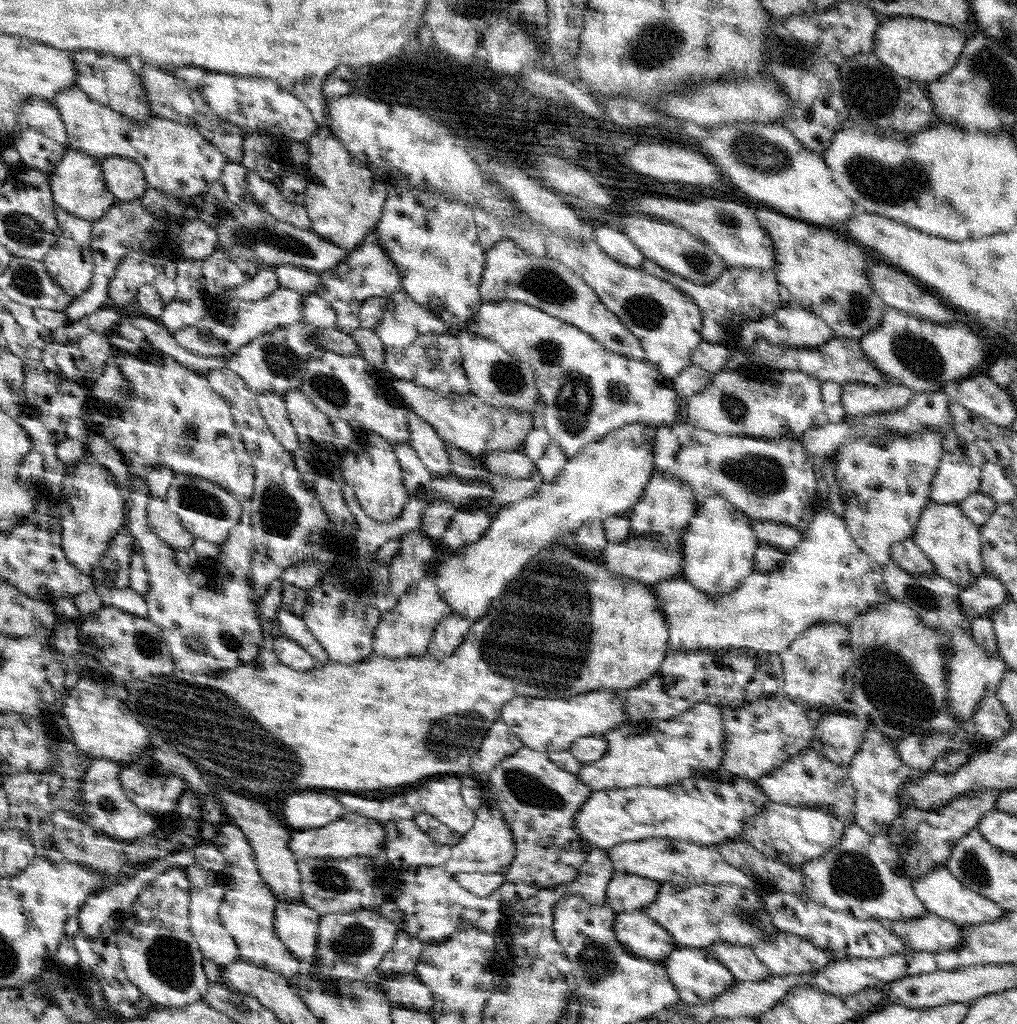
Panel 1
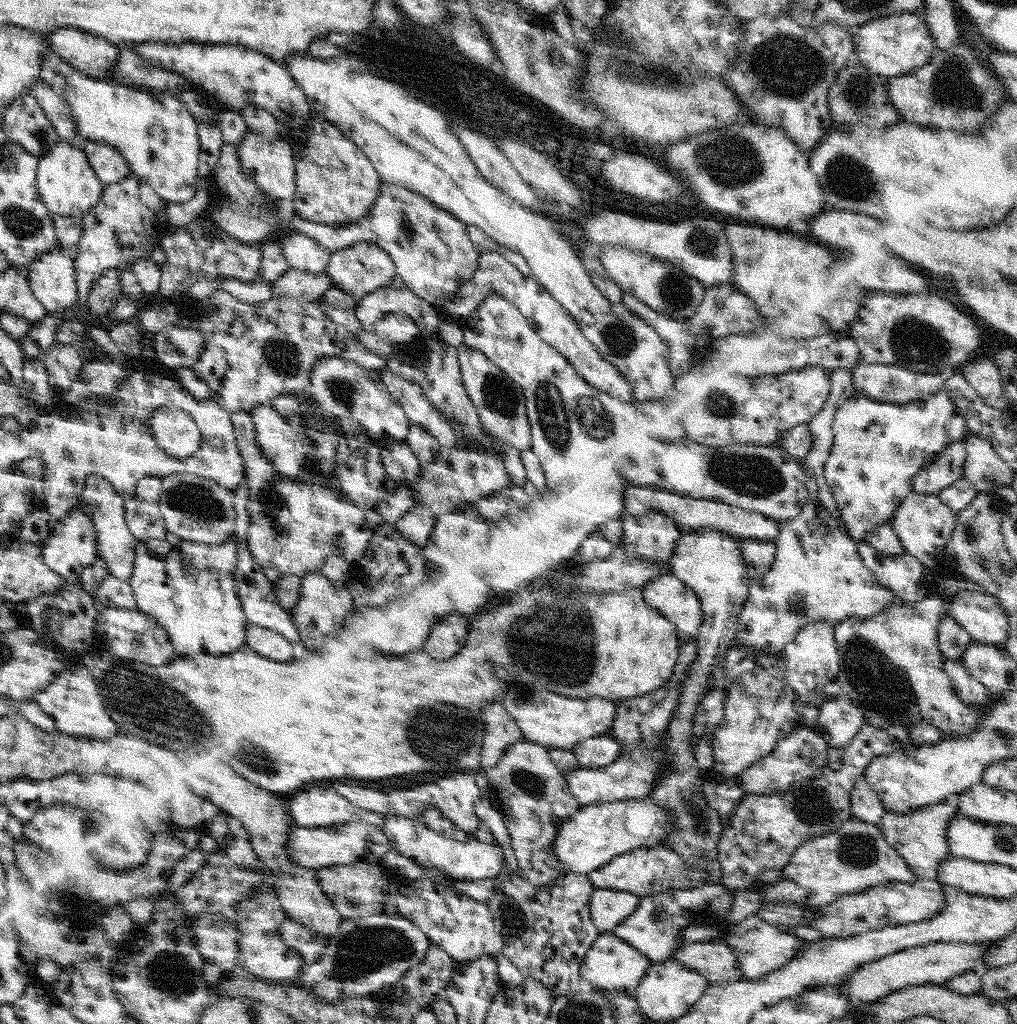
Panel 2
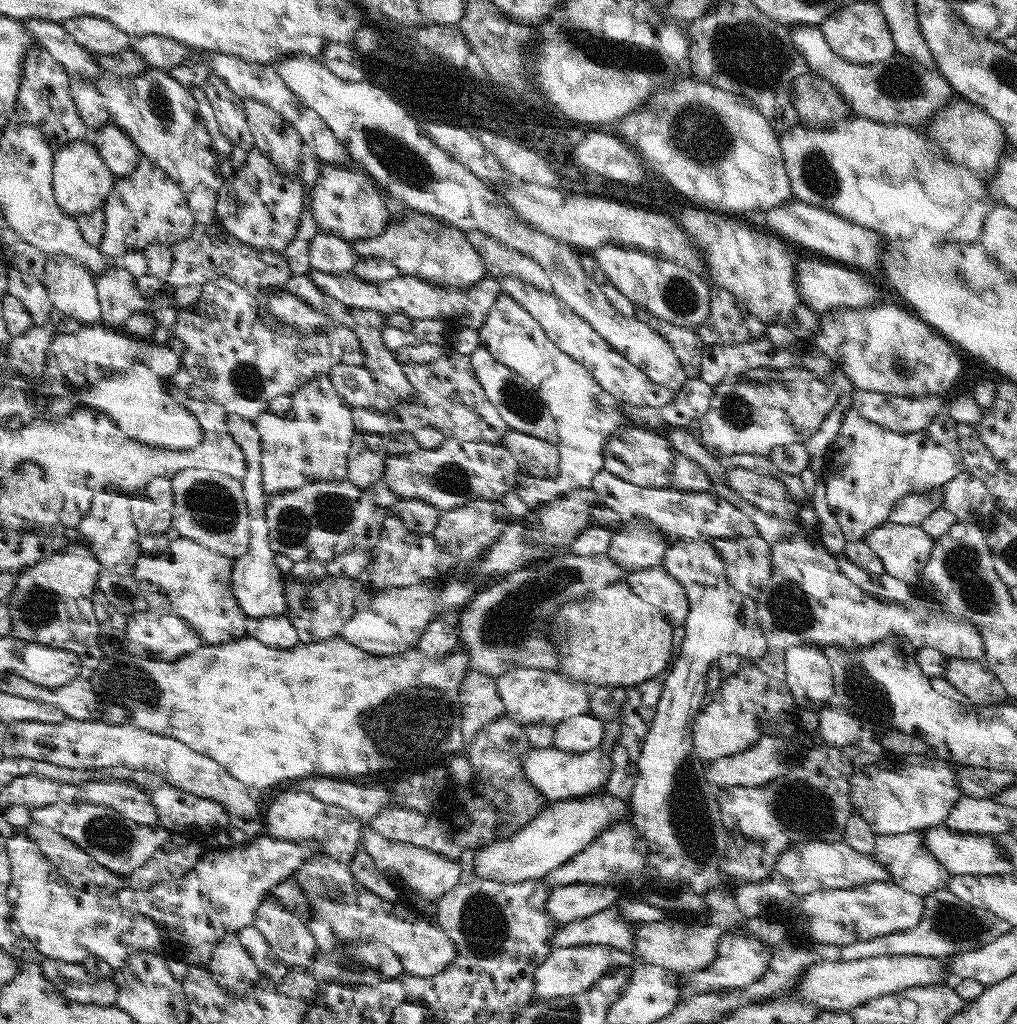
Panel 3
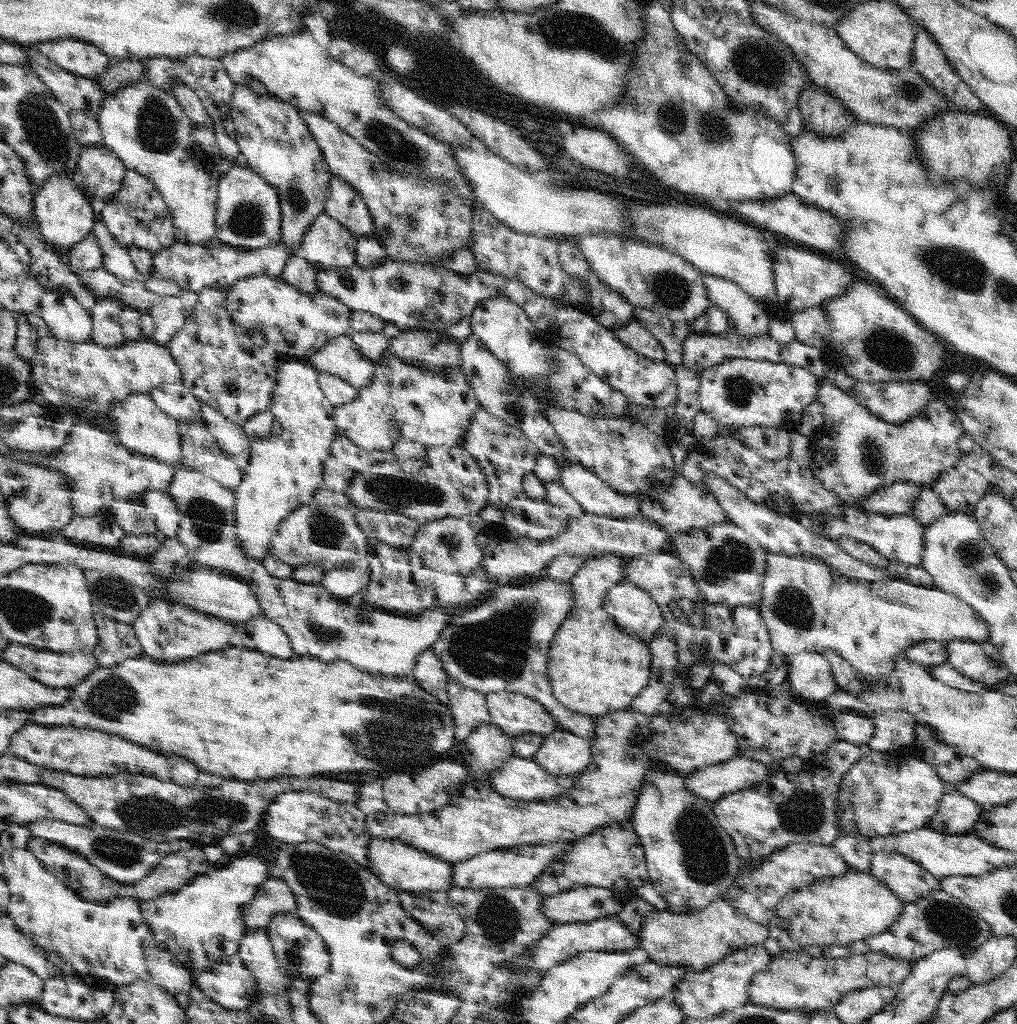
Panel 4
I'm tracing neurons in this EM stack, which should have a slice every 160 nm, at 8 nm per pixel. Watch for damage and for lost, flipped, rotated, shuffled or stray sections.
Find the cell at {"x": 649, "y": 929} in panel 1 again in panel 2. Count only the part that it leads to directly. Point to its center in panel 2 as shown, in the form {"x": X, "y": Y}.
{"x": 609, "y": 963}

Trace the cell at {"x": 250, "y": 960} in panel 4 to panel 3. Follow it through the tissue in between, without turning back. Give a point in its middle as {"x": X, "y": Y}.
{"x": 272, "y": 969}

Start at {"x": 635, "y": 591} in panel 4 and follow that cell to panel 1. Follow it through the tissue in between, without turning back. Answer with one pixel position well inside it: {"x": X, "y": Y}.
{"x": 828, "y": 580}

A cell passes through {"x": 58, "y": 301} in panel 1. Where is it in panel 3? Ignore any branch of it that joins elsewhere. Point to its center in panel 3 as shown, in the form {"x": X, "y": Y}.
{"x": 33, "y": 294}

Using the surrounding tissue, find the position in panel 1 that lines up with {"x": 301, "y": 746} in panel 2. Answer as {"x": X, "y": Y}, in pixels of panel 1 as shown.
{"x": 298, "y": 754}

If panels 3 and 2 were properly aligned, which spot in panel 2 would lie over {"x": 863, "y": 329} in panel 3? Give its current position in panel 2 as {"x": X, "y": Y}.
{"x": 874, "y": 307}

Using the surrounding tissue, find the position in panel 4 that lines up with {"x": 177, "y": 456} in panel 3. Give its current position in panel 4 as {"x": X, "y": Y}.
{"x": 172, "y": 463}

